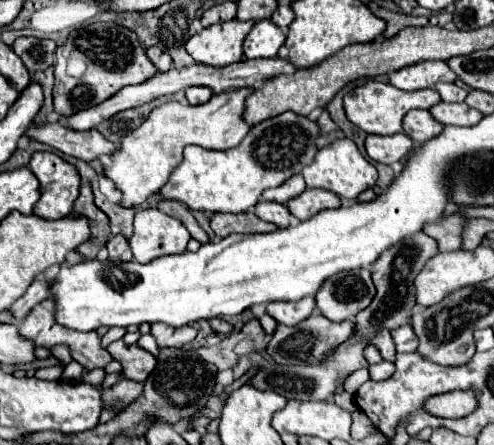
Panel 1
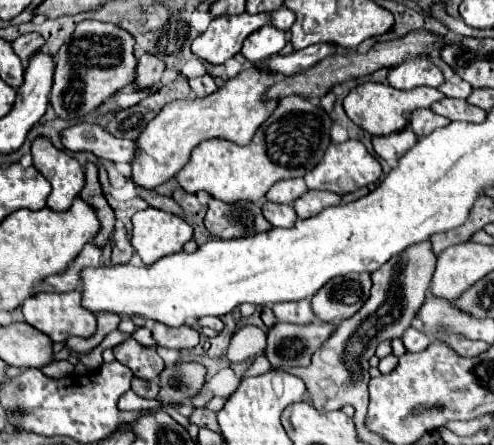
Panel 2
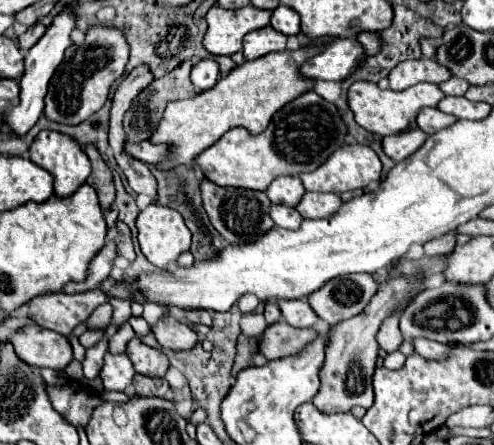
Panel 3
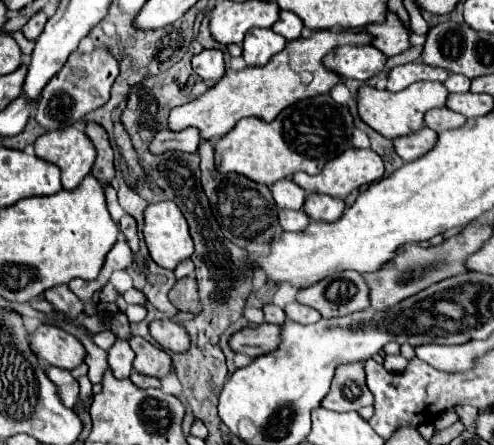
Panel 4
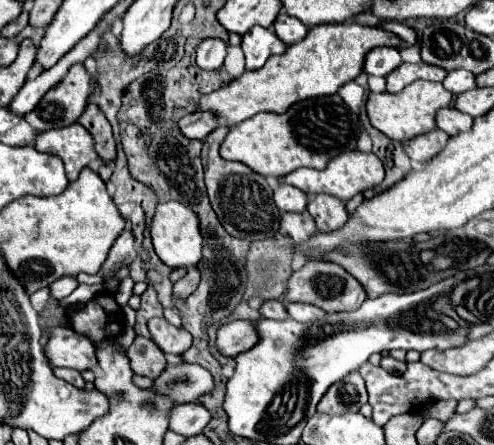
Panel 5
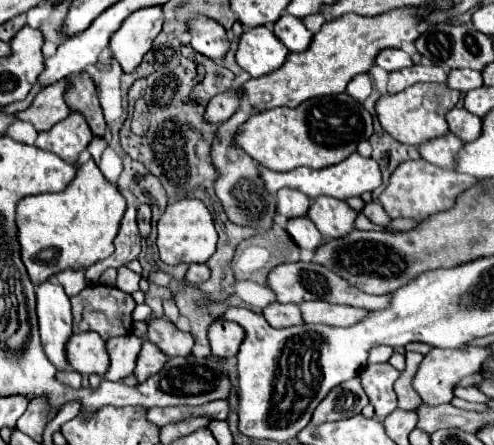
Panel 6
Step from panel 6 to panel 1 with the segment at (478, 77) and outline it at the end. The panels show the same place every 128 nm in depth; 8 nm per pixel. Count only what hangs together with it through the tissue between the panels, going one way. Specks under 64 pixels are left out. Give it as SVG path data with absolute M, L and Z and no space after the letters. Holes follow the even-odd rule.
M446 82L436 84L436 90L444 102L464 102L464 98L468 94L464 88L460 88L456 84L446 84Z

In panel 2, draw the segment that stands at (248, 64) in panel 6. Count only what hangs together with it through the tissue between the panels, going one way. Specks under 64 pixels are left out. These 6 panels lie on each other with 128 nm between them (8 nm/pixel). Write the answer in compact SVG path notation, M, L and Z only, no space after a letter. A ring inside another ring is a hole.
M266 24L264 28L252 32L242 46L242 54L246 56L248 62L252 64L260 64L264 62L268 56L278 54L282 48L286 46L286 34L278 28L274 28L272 24Z

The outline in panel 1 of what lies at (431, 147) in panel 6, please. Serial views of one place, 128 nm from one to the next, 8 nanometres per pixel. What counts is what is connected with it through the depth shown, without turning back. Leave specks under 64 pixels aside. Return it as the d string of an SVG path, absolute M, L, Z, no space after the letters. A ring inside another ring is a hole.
M404 132L392 134L392 136L370 134L366 138L368 156L382 164L394 164L404 156L408 156L410 150L412 150L412 138L408 138Z

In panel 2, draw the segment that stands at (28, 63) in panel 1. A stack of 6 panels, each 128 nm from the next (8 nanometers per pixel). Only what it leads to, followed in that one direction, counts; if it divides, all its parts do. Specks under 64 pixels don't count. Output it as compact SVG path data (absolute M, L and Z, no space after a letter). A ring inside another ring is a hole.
M32 32L32 34L22 34L20 38L16 38L16 40L12 42L12 48L14 48L14 52L22 58L22 62L26 64L26 62L30 60L30 56L32 56L34 52L38 52L44 44L46 44L46 40L44 40L40 34Z

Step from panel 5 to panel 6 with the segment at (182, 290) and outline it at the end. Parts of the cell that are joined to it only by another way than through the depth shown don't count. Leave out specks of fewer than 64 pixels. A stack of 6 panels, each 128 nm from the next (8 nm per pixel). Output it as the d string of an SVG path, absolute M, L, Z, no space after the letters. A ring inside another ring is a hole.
M190 264L190 270L186 272L186 282L190 284L202 284L210 278L210 270L206 264Z

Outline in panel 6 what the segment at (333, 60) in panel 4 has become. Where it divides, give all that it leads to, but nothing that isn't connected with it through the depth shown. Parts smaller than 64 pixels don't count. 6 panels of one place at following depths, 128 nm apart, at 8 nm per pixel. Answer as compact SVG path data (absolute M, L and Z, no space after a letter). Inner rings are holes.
M386 48L386 50L382 50L382 52L378 54L376 64L378 64L380 68L384 68L386 72L394 72L394 70L410 68L410 66L412 66L412 60L410 60L410 56L408 56L404 50Z

